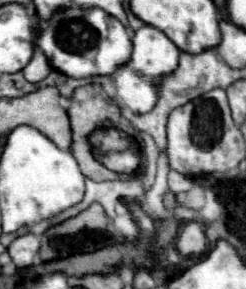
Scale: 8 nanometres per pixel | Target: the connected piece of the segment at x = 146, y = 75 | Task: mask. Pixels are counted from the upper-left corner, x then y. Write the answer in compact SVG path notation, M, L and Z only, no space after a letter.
M143 25L139 31L135 31L133 55L129 63L111 75L115 83L115 101L121 107L121 111L123 113L147 113L149 109L153 109L157 101L155 85L161 81L161 77L165 77L165 73L173 73L173 69L177 67L179 55L181 51L163 31L151 25Z

